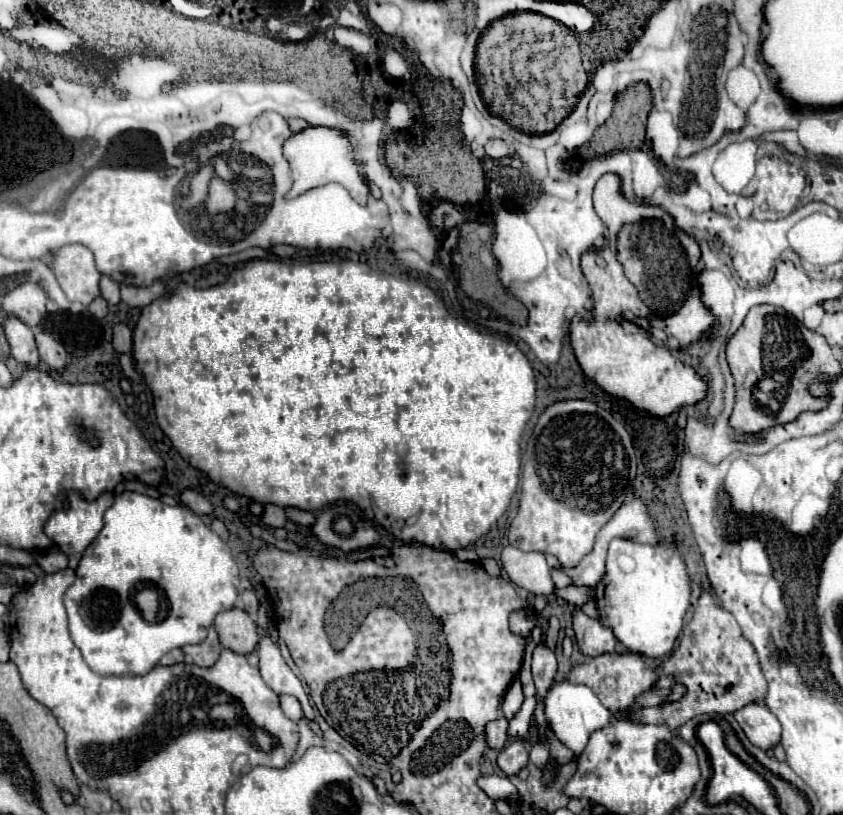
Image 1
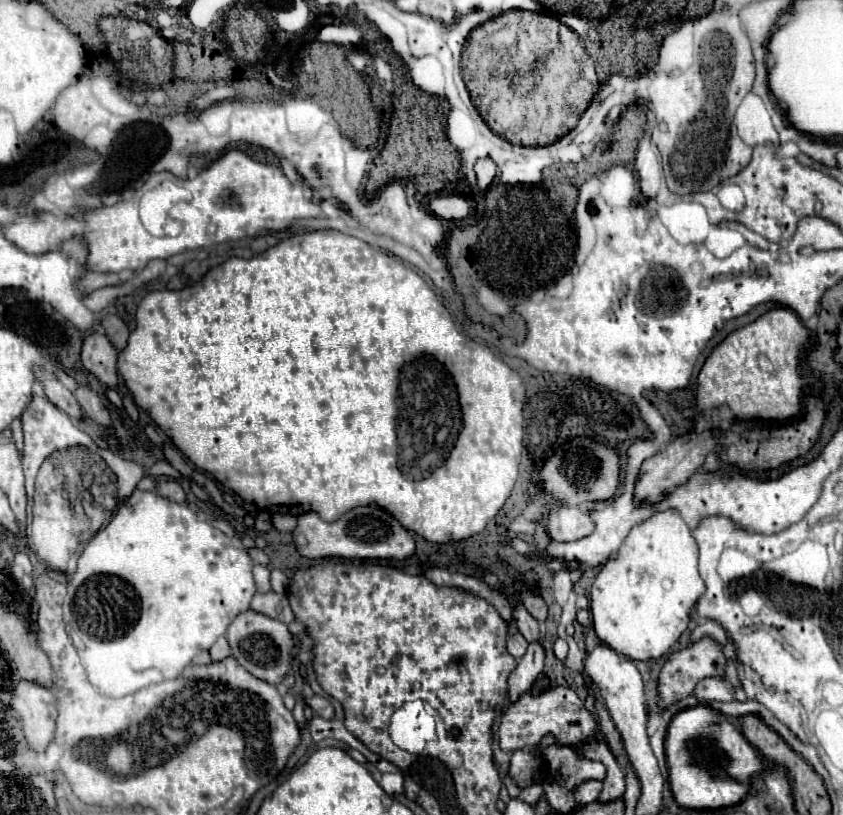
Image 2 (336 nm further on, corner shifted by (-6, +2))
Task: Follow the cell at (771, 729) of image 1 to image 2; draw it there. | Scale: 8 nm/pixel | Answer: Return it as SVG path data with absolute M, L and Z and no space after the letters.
M705 679L697 683L695 697L705 701L733 701L733 687L727 679Z

